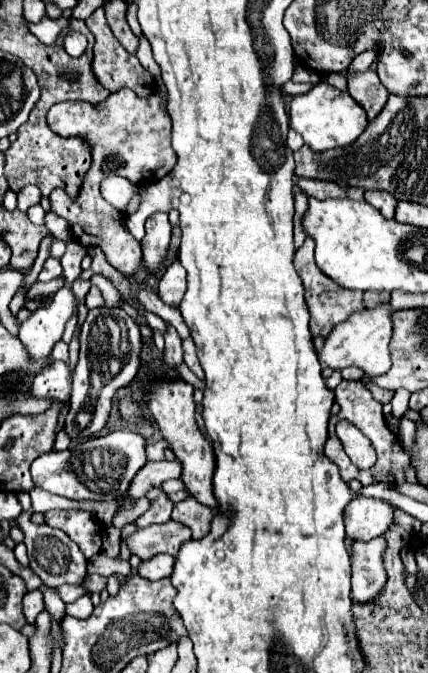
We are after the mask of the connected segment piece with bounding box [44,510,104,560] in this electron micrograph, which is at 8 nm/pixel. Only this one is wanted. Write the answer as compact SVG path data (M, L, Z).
M48 510L46 524L66 532L90 560L100 552L104 526L86 510Z

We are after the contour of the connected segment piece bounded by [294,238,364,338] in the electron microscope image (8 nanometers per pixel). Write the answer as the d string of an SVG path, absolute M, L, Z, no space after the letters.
M306 238L306 242L302 244L300 250L296 250L294 254L294 268L298 272L298 276L304 282L304 298L306 298L306 306L310 312L310 332L314 336L328 336L330 330L334 326L338 326L340 322L344 322L350 314L362 310L362 292L358 290L344 290L338 284L334 284L326 274L320 274L316 262L314 262L314 240Z

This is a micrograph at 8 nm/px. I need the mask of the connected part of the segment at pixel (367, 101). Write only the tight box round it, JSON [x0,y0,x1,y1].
[348,68,388,120]

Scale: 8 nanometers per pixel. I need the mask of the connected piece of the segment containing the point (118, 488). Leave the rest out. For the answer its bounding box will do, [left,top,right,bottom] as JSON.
[32,430,146,500]

